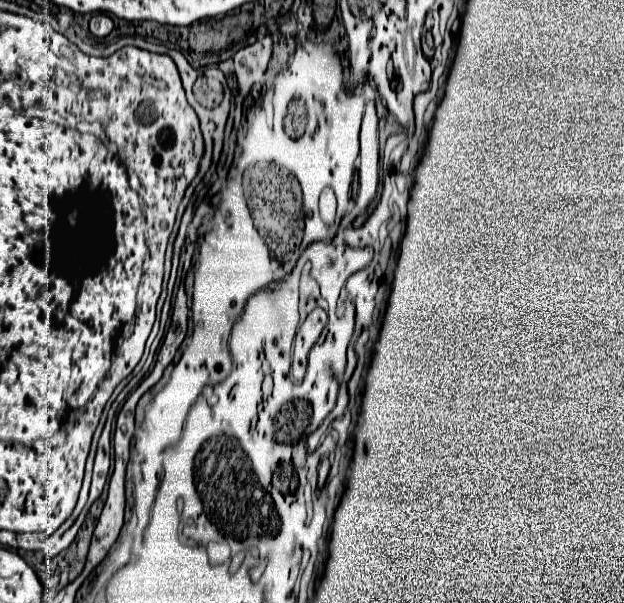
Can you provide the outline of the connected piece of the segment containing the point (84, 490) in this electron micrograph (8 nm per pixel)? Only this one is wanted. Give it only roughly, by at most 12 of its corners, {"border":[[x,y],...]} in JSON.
{"border":[[85,469],[78,501],[69,517],[75,521],[87,503],[93,469]]}

